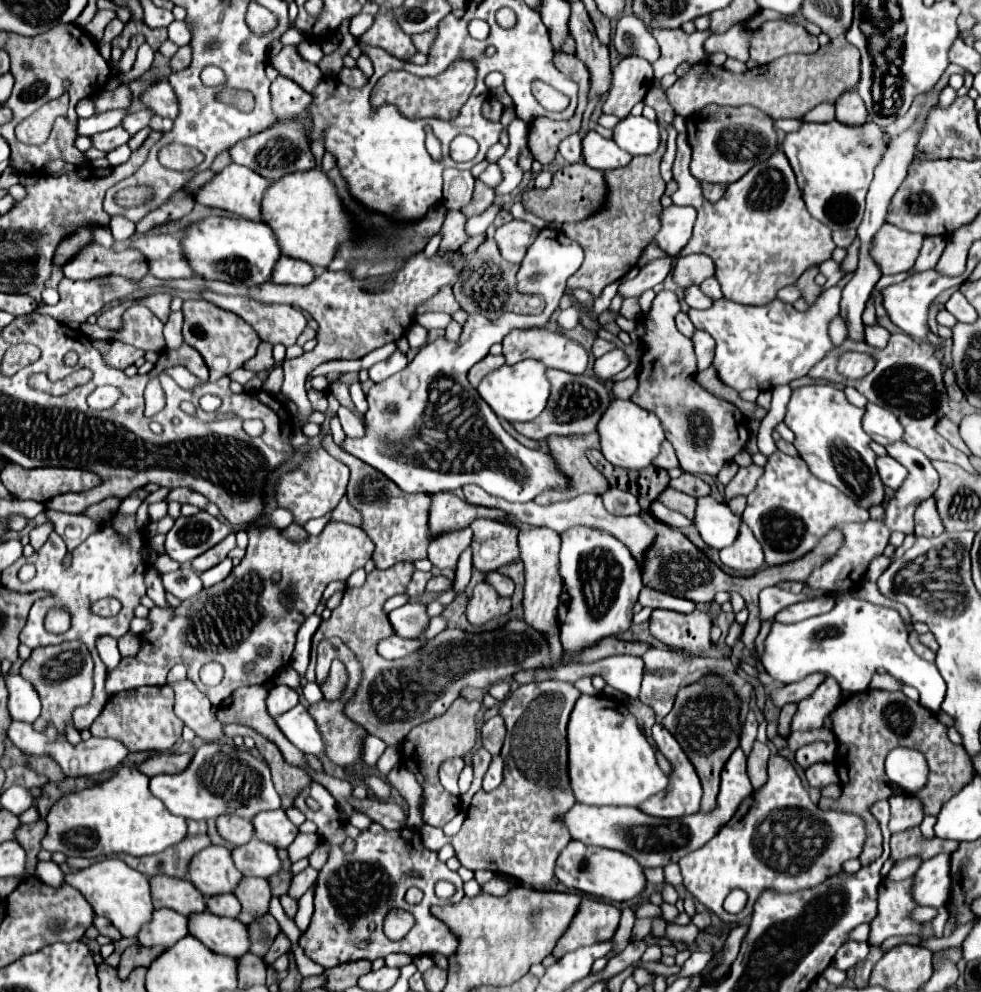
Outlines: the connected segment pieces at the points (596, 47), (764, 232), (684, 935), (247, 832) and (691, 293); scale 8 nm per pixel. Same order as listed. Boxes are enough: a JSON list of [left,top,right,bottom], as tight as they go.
[[569,2,611,94],[671,134,835,306],[667,922,699,942],[217,814,255,846],[683,286,713,308]]

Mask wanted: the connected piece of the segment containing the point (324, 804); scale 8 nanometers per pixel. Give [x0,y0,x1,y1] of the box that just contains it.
[293,782,463,968]

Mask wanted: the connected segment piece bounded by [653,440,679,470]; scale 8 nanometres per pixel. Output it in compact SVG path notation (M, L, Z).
M667 440L661 444L661 452L659 452L659 456L653 460L653 464L655 464L655 466L661 466L661 468L665 468L665 470L679 466L677 456L675 456L675 450L673 450L673 446L671 446Z

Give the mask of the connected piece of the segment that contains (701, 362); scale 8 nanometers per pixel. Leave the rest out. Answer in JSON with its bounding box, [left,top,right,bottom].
[693,330,715,370]

